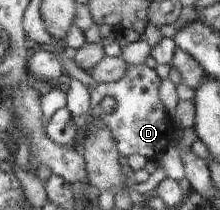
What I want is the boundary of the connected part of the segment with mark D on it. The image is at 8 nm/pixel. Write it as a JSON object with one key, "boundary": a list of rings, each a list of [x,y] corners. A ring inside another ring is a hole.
{"boundary":[[[145,62],[139,65],[128,65],[126,72],[116,82],[95,82],[95,95],[91,104],[89,121],[99,118],[104,121],[104,126],[112,133],[116,148],[123,157],[129,155],[144,155],[148,160],[161,156],[176,137],[177,128],[165,112],[165,107],[159,98],[159,79],[153,68]],[[105,97],[113,97],[117,101],[117,108],[112,112],[105,112],[101,108],[101,101]]]}

